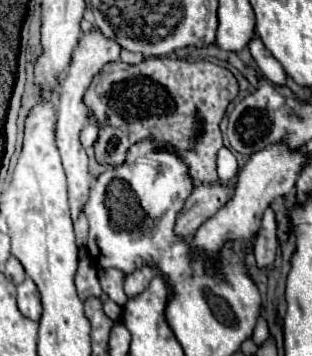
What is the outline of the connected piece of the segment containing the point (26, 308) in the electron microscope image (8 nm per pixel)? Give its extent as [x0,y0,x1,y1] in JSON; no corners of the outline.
[17,278,41,320]

